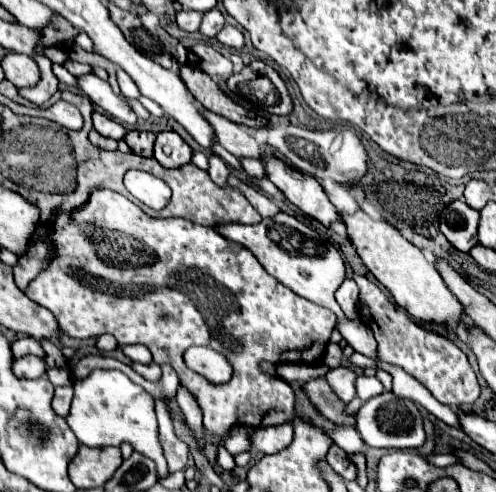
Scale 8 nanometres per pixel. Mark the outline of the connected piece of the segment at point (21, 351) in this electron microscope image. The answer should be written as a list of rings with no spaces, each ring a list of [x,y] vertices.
[[[28,336],[18,338],[18,340],[12,344],[12,352],[14,352],[14,358],[22,358],[22,356],[26,356],[26,354],[36,354],[36,356],[42,356],[42,358],[44,358],[44,350],[42,350],[40,342],[34,340],[34,338],[28,338]]]

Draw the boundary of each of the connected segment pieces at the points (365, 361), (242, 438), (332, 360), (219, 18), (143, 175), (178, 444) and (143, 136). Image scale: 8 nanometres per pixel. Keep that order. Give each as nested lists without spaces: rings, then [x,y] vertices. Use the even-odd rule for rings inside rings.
[[[354,352],[347,360],[354,366],[360,366],[360,368],[378,368],[374,358],[368,358],[368,356],[359,355],[359,353]]]
[[[244,428],[232,430],[232,436],[226,440],[226,450],[228,450],[232,456],[236,456],[236,454],[240,454],[240,452],[244,452],[244,450],[250,450],[250,442],[248,442],[248,438],[246,438],[246,430],[244,430]]]
[[[328,342],[324,355],[324,364],[330,368],[340,366],[343,358],[342,348],[338,343]]]
[[[212,8],[210,12],[204,14],[204,20],[200,24],[200,32],[208,38],[214,38],[222,28],[226,26],[226,20],[218,8]]]
[[[130,170],[124,176],[124,186],[128,188],[128,192],[132,196],[136,196],[140,202],[144,202],[146,206],[160,210],[168,204],[170,200],[170,190],[168,184],[158,180],[156,176],[148,174],[148,172],[140,172],[140,170]]]
[[[158,398],[154,402],[156,402],[156,416],[158,416],[158,438],[160,438],[164,456],[168,460],[168,468],[170,468],[170,472],[186,470],[188,446],[176,436],[172,418],[170,418],[170,414],[166,410],[166,404],[162,400],[158,400]]]
[[[130,130],[130,132],[126,132],[124,140],[128,142],[128,146],[130,146],[132,152],[150,158],[152,150],[154,150],[156,134],[152,134],[152,132],[140,132],[140,130]]]

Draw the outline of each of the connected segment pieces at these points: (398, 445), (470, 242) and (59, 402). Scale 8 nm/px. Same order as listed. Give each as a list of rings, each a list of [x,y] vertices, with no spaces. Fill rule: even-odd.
[[[382,392],[380,396],[374,396],[368,402],[364,402],[356,414],[356,430],[360,432],[362,440],[372,448],[408,450],[420,448],[426,442],[420,406],[416,406],[410,398],[398,398],[394,392]]]
[[[454,200],[442,210],[440,230],[458,250],[470,252],[470,248],[478,244],[476,242],[478,222],[480,222],[478,210],[468,208],[466,202],[462,200]]]
[[[72,386],[56,387],[52,399],[52,408],[59,416],[66,417],[70,410],[72,398]]]

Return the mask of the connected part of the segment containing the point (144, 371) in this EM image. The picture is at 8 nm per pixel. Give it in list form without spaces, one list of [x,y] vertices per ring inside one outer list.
[[[132,362],[130,364],[142,378],[146,378],[148,382],[160,382],[162,378],[162,372],[160,372],[160,366],[154,364],[154,366],[144,366],[144,364],[138,364],[138,362]]]

